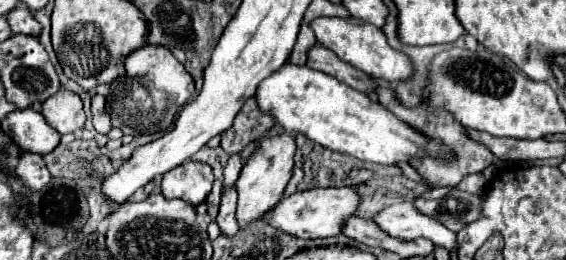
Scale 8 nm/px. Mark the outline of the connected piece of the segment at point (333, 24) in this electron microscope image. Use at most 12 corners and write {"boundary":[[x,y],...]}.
{"boundary":[[318,16],[316,42],[396,84],[412,74],[384,32],[352,16]]}

